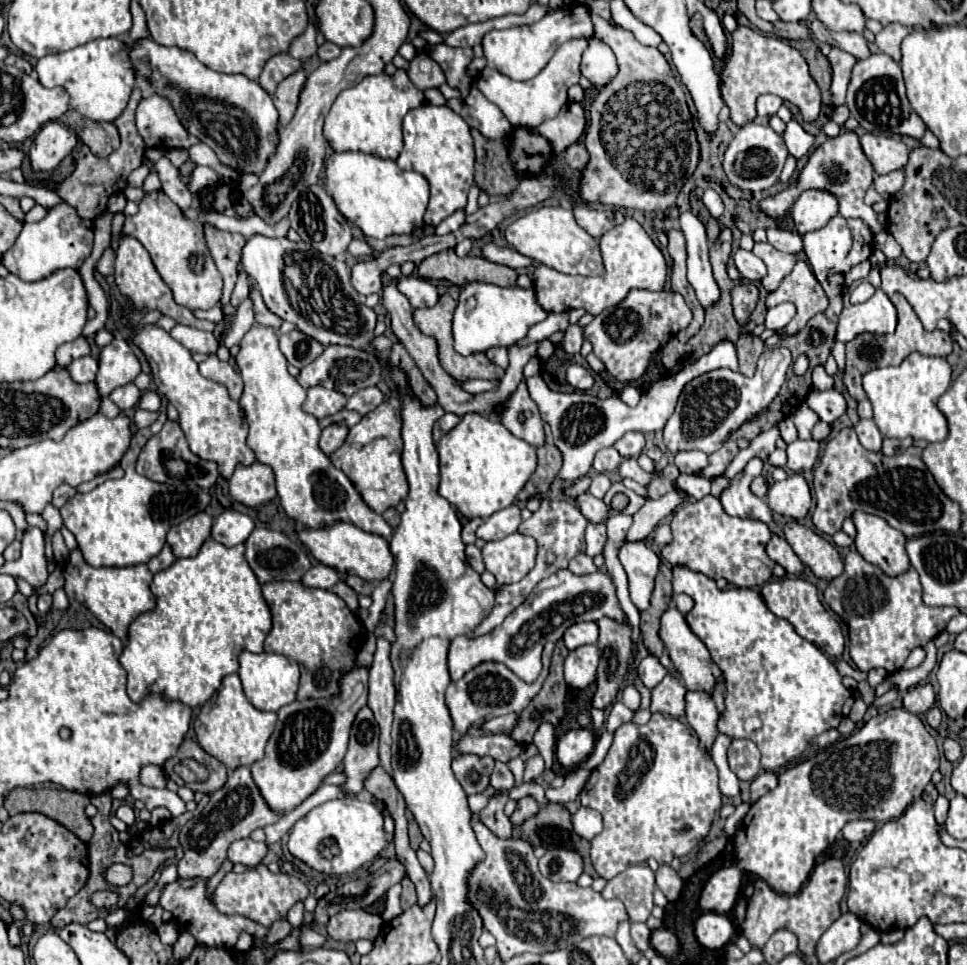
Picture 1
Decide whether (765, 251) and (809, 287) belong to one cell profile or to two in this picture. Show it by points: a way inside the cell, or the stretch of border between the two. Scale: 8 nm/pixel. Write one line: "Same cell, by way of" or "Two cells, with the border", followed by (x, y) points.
Two cells, with the border (769, 292), (774, 292), (780, 287), (780, 283), (790, 275), (799, 261)

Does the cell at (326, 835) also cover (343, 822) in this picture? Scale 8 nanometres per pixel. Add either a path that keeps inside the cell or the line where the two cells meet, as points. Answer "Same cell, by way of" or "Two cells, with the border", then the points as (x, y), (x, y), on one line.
Same cell, by way of (337, 817)

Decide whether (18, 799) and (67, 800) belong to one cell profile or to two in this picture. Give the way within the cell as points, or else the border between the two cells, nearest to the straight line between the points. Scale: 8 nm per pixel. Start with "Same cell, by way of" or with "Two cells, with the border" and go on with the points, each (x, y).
Same cell, by way of (43, 803)

